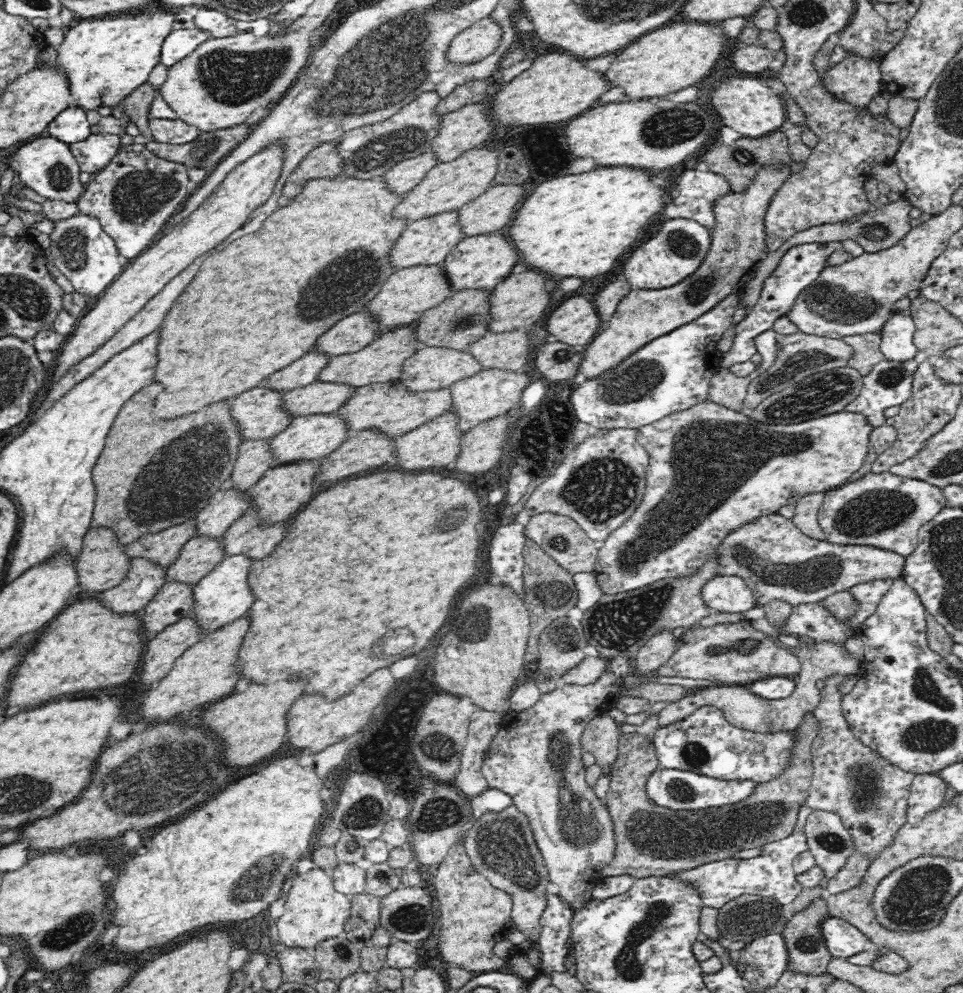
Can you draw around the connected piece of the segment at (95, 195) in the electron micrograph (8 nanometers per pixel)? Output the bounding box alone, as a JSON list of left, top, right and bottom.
[77,144,190,265]

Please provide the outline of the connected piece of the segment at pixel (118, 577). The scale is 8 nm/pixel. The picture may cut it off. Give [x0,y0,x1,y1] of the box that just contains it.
[78,524,133,595]

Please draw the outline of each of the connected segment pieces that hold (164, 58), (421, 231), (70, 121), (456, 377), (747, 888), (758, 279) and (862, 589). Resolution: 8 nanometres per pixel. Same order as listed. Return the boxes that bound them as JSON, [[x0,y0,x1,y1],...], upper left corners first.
[[159,28,208,68],[392,209,464,268],[46,106,91,145],[401,346,484,390],[671,806,813,908],[741,198,914,317],[849,578,893,630]]

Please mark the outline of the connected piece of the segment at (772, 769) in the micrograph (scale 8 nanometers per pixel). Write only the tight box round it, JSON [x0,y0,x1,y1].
[654,706,798,784]

